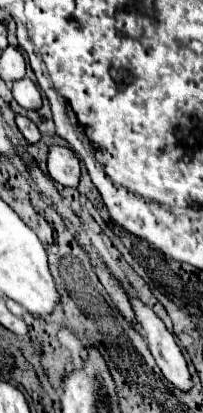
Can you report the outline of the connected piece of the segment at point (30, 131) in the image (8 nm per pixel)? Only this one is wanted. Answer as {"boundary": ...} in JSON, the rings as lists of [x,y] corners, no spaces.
{"boundary":[[[16,116],[16,126],[18,130],[22,132],[22,136],[30,142],[30,144],[36,144],[40,142],[40,132],[36,128],[36,124],[32,120],[28,120],[26,116]]]}

